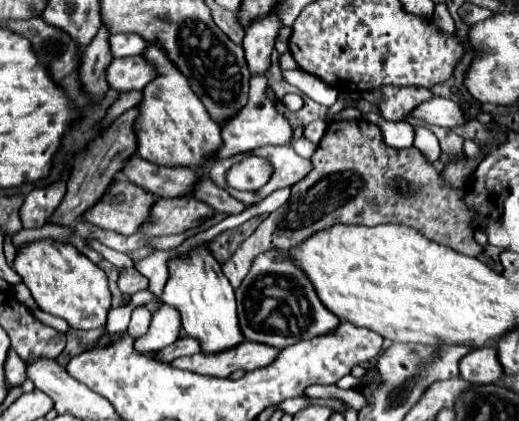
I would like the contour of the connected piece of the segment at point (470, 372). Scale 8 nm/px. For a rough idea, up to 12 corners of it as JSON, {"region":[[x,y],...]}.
{"region":[[474,349],[460,359],[460,377],[496,383],[496,349]]}

